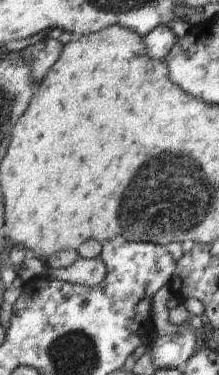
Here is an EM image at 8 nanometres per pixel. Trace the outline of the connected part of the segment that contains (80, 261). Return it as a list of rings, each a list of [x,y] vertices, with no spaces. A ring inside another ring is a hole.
[[[79,257],[71,266],[60,269],[48,267],[46,271],[50,279],[92,287],[105,278],[107,267],[100,257],[91,260]]]

